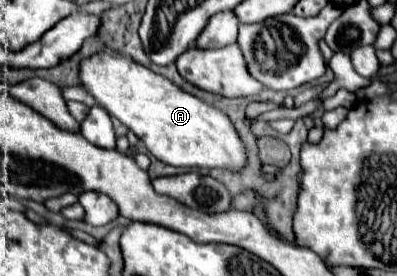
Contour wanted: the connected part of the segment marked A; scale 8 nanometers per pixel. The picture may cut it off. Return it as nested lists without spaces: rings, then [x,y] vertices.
[[[96,54],[80,64],[80,82],[96,102],[128,126],[164,164],[188,168],[222,168],[242,172],[248,164],[246,144],[220,108],[184,92],[164,76],[136,64],[122,54]]]

